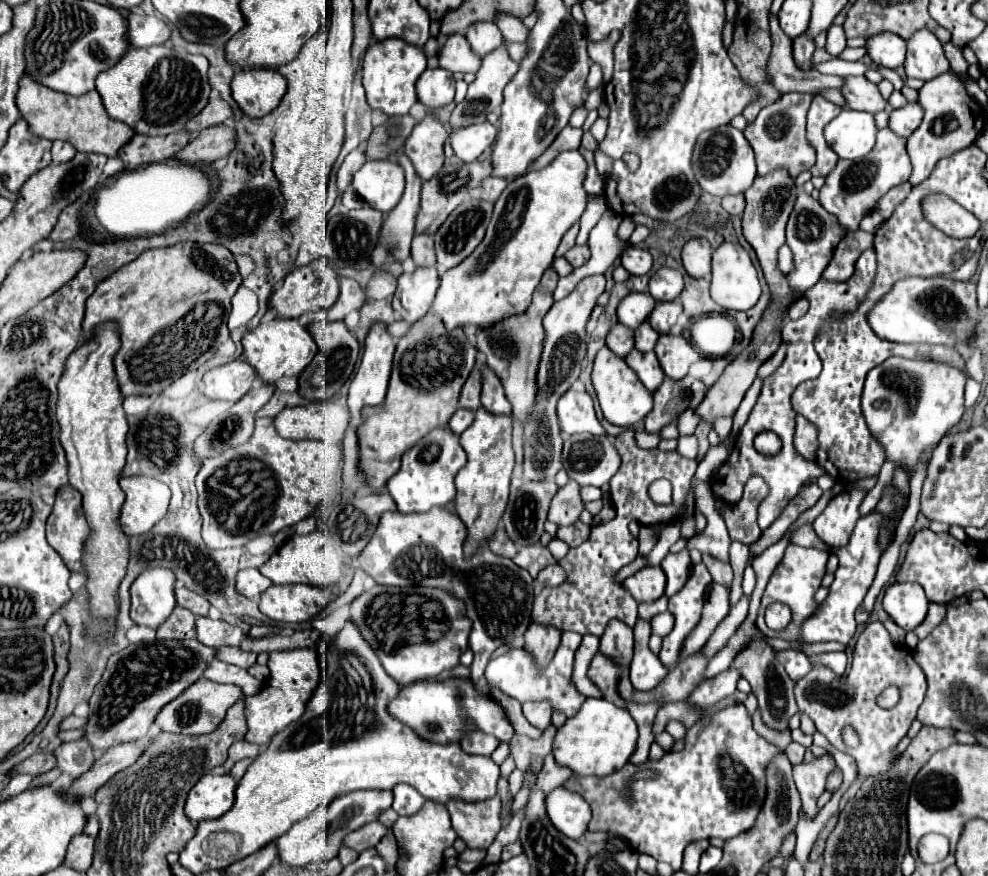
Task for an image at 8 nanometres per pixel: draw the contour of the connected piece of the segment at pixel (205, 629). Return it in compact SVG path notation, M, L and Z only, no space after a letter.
M208 616L196 618L196 632L198 632L196 638L210 648L240 646L240 642L246 638L240 626L232 626L224 620L212 620Z

